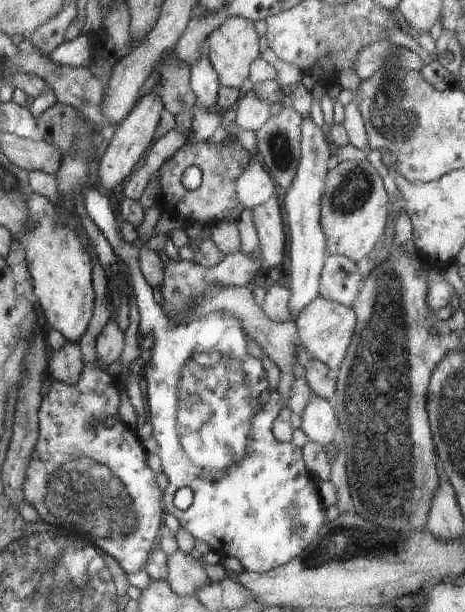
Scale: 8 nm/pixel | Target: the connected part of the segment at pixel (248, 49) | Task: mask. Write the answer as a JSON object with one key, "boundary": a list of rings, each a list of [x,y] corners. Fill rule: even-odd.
{"boundary":[[[237,16],[227,18],[219,28],[213,30],[211,36],[207,38],[209,60],[215,73],[219,78],[221,86],[229,88],[241,88],[249,74],[251,62],[257,58],[259,48],[257,46],[257,32],[253,22]]]}

